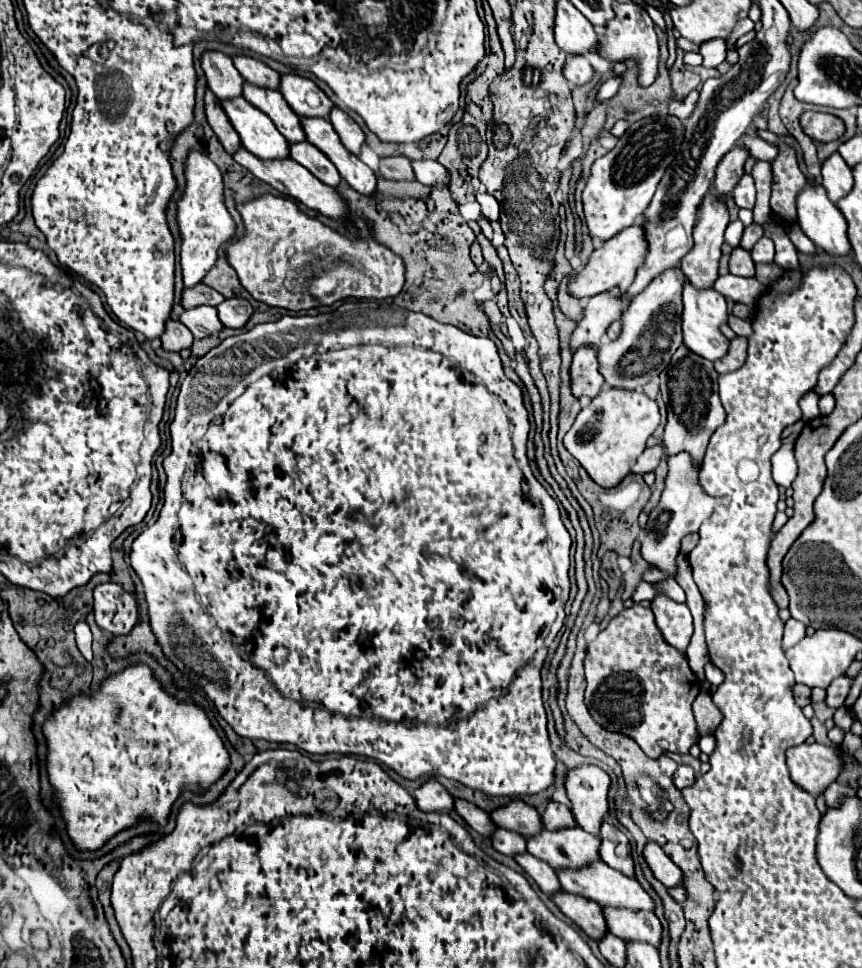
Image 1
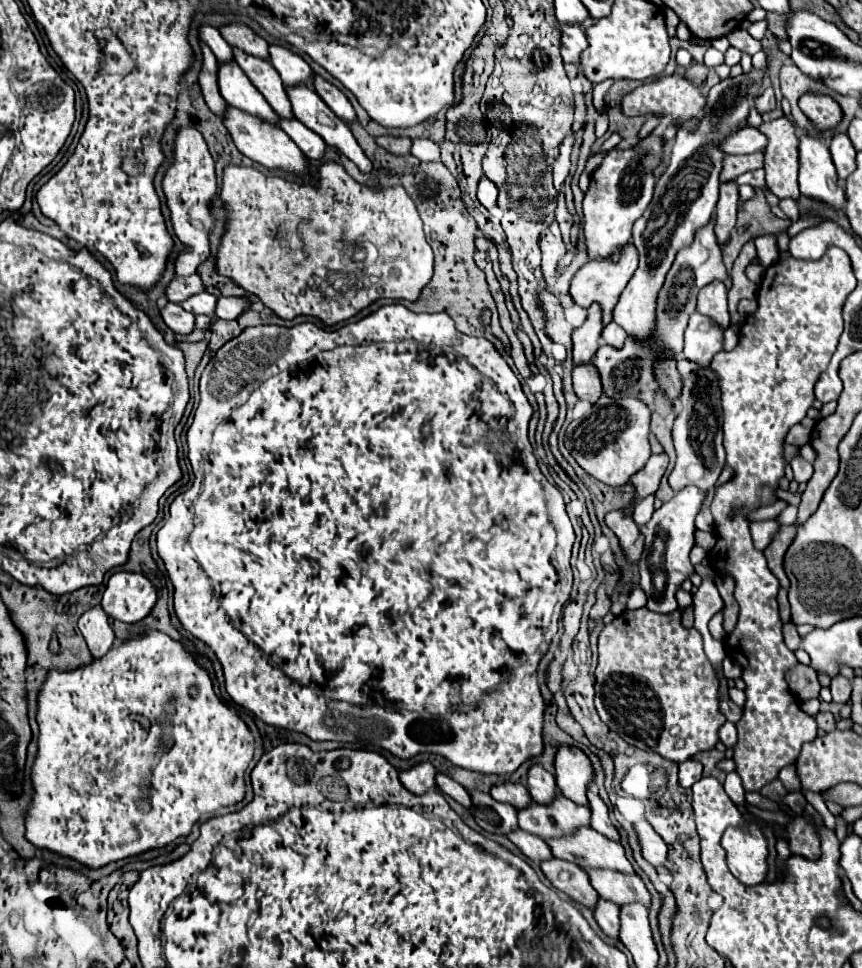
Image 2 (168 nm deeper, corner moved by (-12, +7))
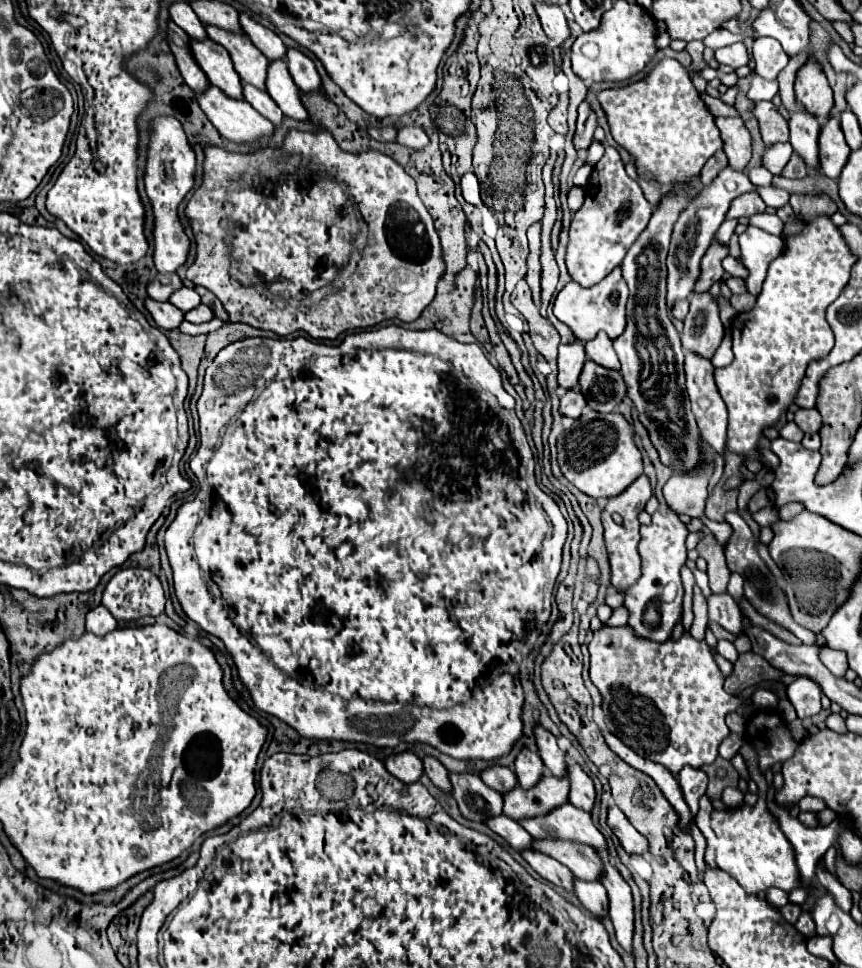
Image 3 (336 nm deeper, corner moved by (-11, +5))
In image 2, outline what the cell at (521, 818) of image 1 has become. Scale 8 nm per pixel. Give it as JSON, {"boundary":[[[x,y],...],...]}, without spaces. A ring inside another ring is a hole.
{"boundary":[[[512,781],[492,785],[490,795],[492,795],[496,801],[504,801],[504,803],[514,805],[516,809],[522,809],[522,807],[526,807],[526,805],[532,803],[532,799],[530,799],[526,787],[520,785],[520,783],[512,783]]]}

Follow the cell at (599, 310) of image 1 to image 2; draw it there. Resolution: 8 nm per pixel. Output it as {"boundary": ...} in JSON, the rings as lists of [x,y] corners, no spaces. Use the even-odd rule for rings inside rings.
{"boundary":[[[592,305],[588,309],[588,319],[582,327],[578,327],[572,333],[572,359],[574,365],[584,365],[590,363],[596,349],[600,347],[602,339],[602,311],[598,305]]]}

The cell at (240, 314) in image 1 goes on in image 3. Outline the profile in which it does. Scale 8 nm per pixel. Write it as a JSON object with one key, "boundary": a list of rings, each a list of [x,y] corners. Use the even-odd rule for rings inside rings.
{"boundary":[[[199,305],[199,307],[195,307],[193,311],[185,313],[185,319],[191,321],[191,323],[207,323],[207,321],[211,321],[213,317],[215,317],[215,313],[213,313],[213,309],[207,307],[207,305]]]}

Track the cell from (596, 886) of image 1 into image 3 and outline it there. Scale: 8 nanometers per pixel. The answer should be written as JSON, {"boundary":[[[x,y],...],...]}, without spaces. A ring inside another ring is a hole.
{"boundary":[[[569,803],[567,807],[559,807],[559,811],[551,811],[551,815],[519,823],[525,827],[525,831],[533,835],[533,839],[567,839],[607,851],[607,839],[595,827],[591,815],[579,811],[577,807],[571,807]]]}

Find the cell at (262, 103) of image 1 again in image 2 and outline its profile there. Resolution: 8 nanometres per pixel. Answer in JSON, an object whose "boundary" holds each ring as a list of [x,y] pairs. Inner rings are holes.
{"boundary":[[[232,47],[232,53],[234,53],[234,61],[248,75],[252,85],[264,95],[264,99],[270,103],[270,107],[280,117],[292,119],[294,115],[292,115],[292,107],[290,107],[290,101],[288,101],[286,91],[284,91],[284,83],[280,81],[280,75],[270,65],[270,61],[260,59],[260,57],[252,57],[236,47]]]}

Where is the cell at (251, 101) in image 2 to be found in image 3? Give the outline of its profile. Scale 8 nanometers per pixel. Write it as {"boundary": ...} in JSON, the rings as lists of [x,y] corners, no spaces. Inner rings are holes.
{"boundary":[[[191,39],[191,51],[199,67],[211,81],[211,85],[219,87],[225,95],[231,95],[231,99],[243,99],[243,81],[239,79],[231,63],[231,57],[221,45],[217,45],[211,39],[205,41]]]}

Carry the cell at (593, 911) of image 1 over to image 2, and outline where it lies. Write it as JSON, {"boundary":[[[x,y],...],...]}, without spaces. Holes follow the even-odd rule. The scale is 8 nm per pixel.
{"boundary":[[[554,857],[554,859],[542,861],[540,869],[556,889],[564,891],[576,903],[582,903],[590,909],[596,905],[598,893],[592,889],[588,875],[578,865],[572,865],[568,861],[560,861]]]}

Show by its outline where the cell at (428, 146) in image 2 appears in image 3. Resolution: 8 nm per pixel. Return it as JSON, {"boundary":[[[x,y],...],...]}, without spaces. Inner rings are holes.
{"boundary":[[[401,127],[397,135],[397,143],[415,151],[421,151],[429,145],[429,137],[421,127]]]}

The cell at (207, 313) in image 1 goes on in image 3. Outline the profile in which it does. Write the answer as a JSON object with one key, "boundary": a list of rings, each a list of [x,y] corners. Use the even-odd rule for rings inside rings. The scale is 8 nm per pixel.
{"boundary":[[[183,287],[183,289],[175,291],[175,295],[171,295],[169,303],[173,303],[175,307],[179,307],[183,313],[187,313],[187,311],[195,309],[197,305],[201,305],[201,297],[199,297],[199,295],[197,295],[193,289]]]}

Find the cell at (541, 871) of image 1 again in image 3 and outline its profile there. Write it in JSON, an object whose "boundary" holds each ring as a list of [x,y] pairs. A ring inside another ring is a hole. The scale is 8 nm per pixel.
{"boundary":[[[501,815],[499,819],[489,819],[487,827],[497,835],[501,835],[517,851],[533,849],[531,835],[523,827],[519,827],[519,823],[515,823],[513,819],[507,819],[507,815]]]}

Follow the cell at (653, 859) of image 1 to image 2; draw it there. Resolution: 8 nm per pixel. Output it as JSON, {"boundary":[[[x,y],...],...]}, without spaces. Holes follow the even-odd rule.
{"boundary":[[[636,821],[636,823],[632,823],[632,827],[634,827],[634,833],[638,837],[638,843],[640,843],[640,849],[642,849],[642,857],[654,867],[666,865],[668,847],[662,841],[662,837],[648,825],[648,821]]]}

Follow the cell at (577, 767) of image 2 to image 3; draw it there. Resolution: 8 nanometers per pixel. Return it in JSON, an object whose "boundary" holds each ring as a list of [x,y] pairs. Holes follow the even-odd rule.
{"boundary":[[[535,727],[535,737],[537,737],[537,747],[539,755],[549,769],[551,775],[563,779],[567,777],[567,761],[565,761],[565,751],[559,749],[557,739],[543,727]]]}

